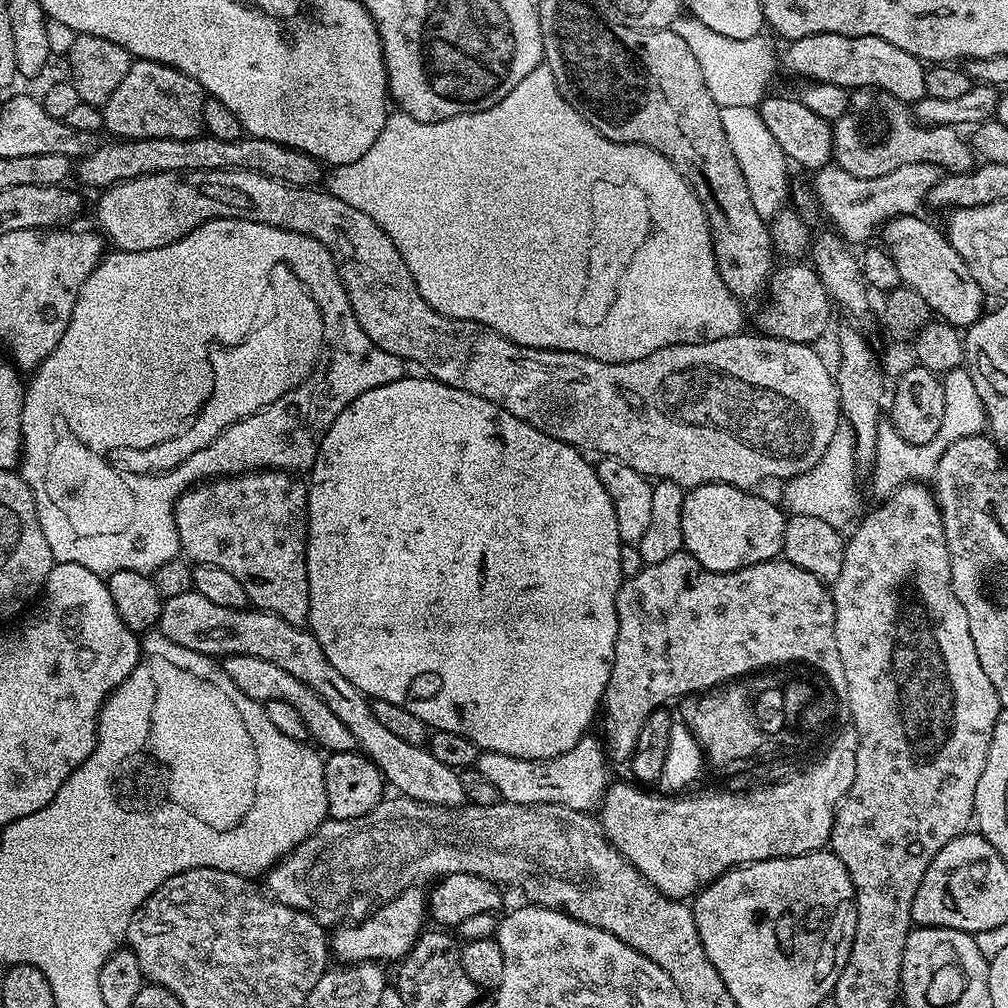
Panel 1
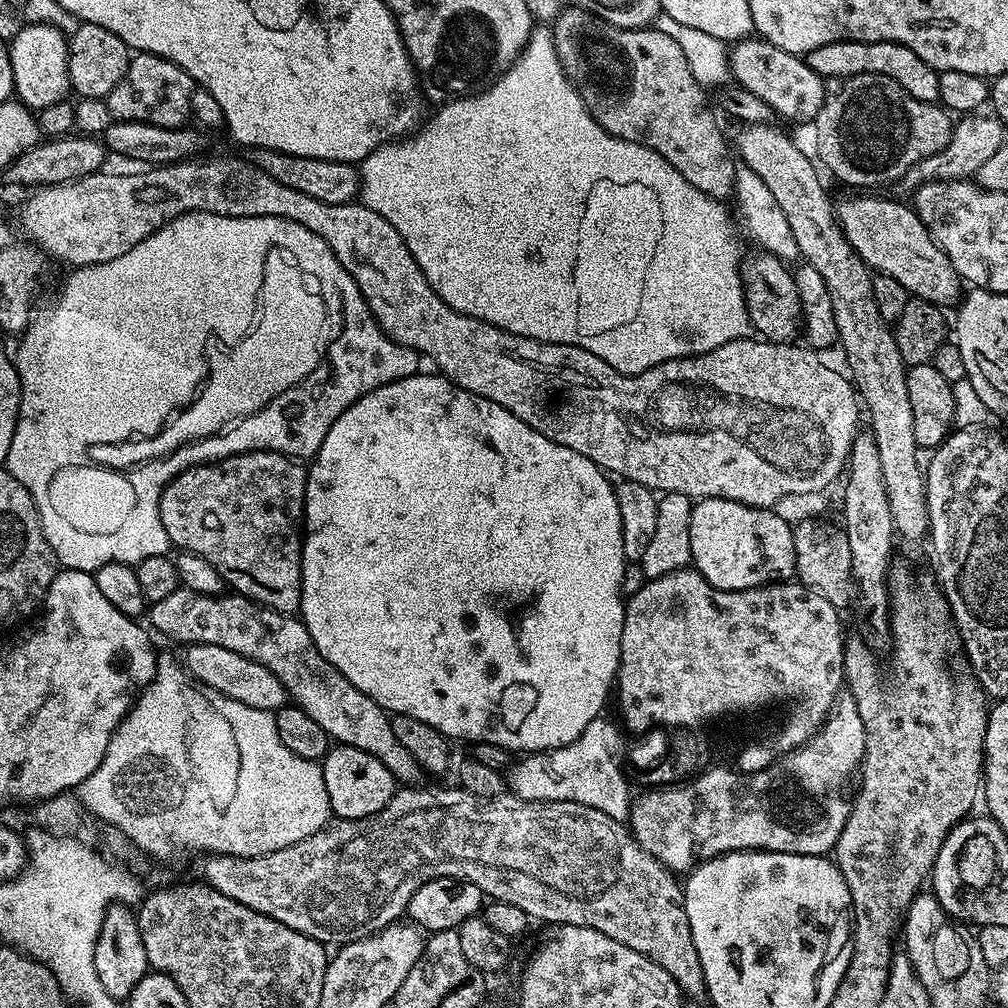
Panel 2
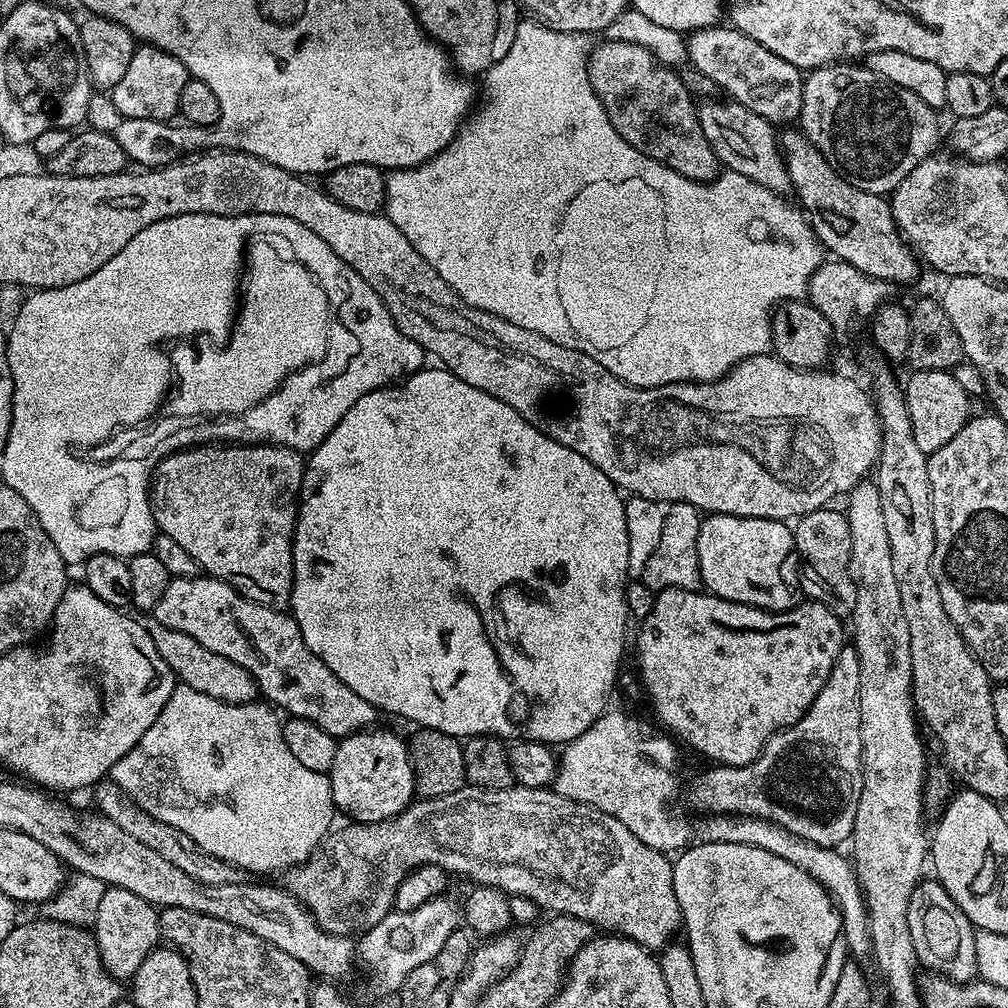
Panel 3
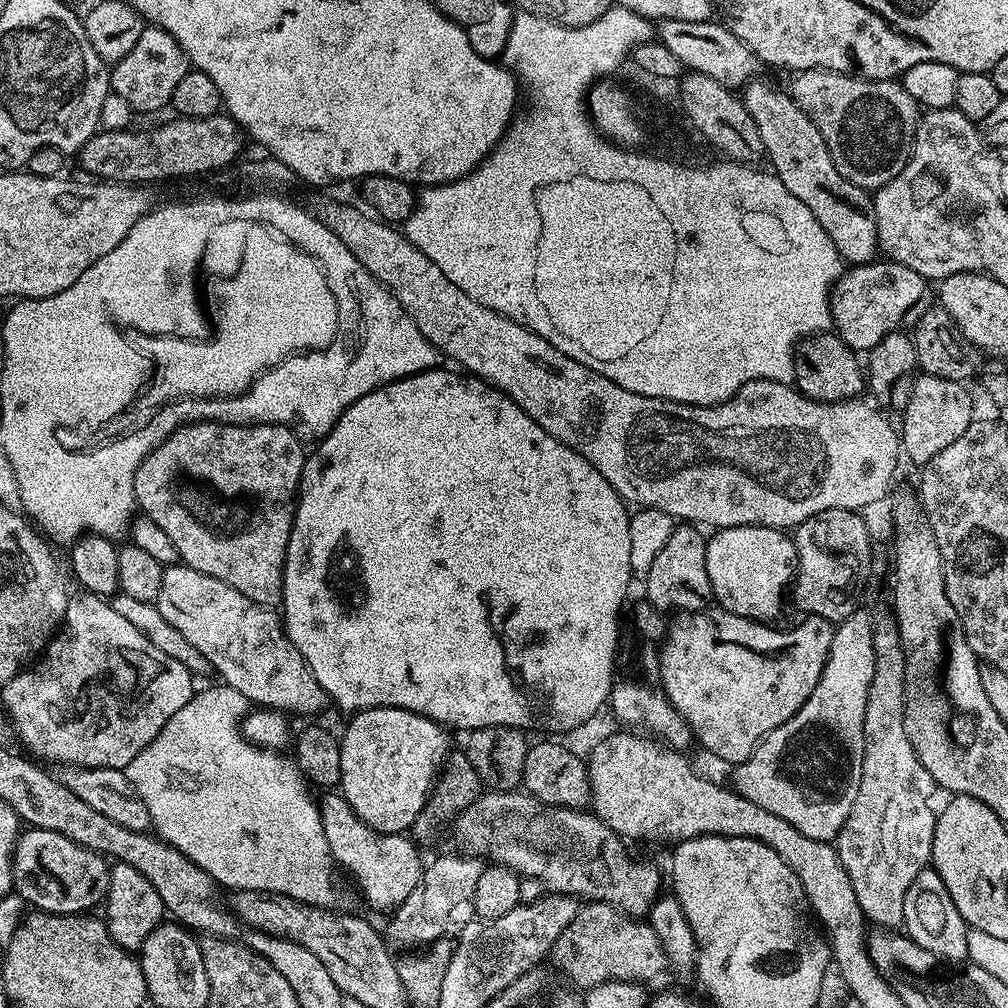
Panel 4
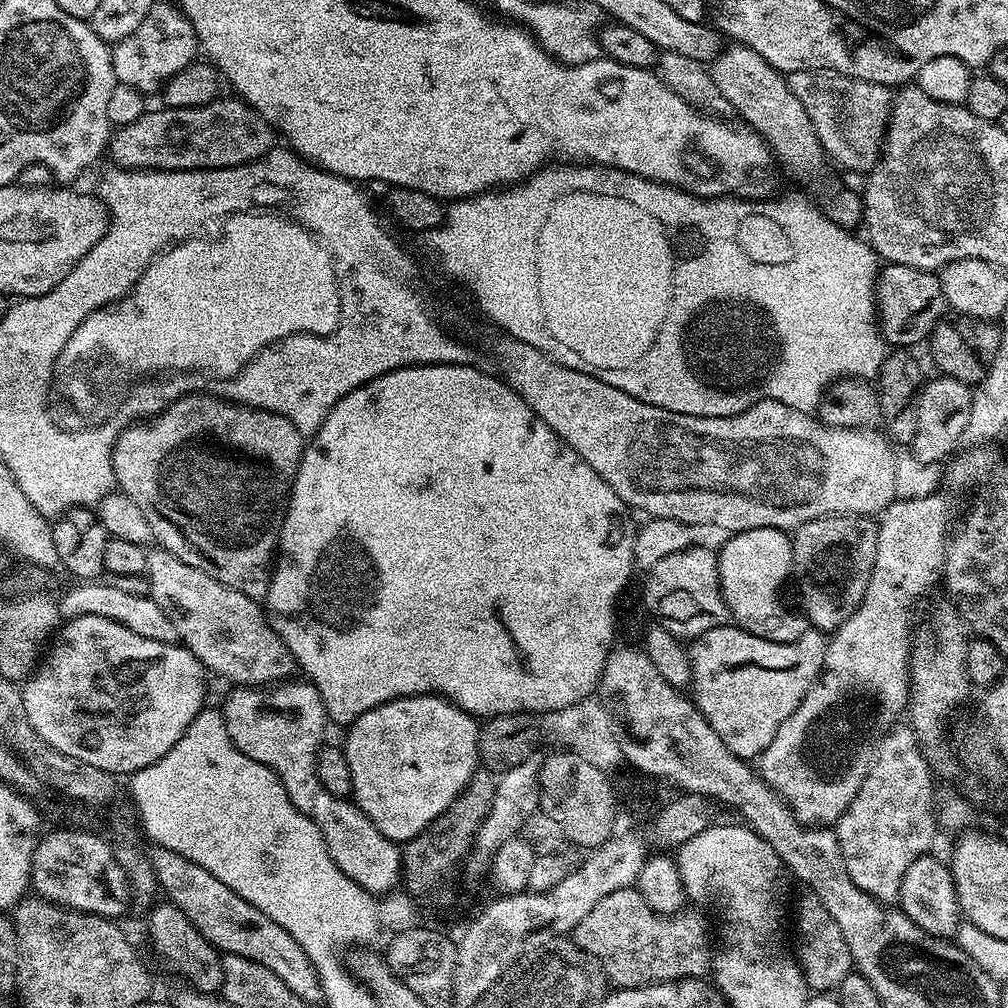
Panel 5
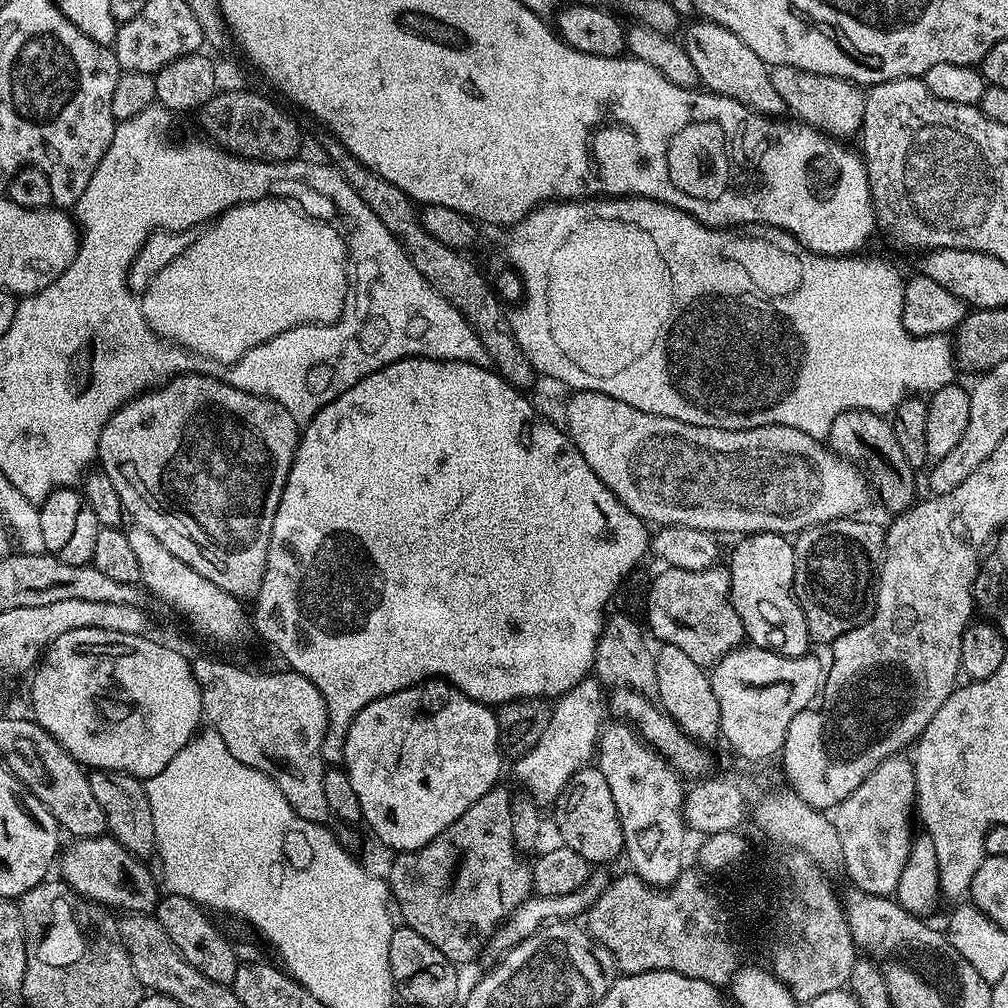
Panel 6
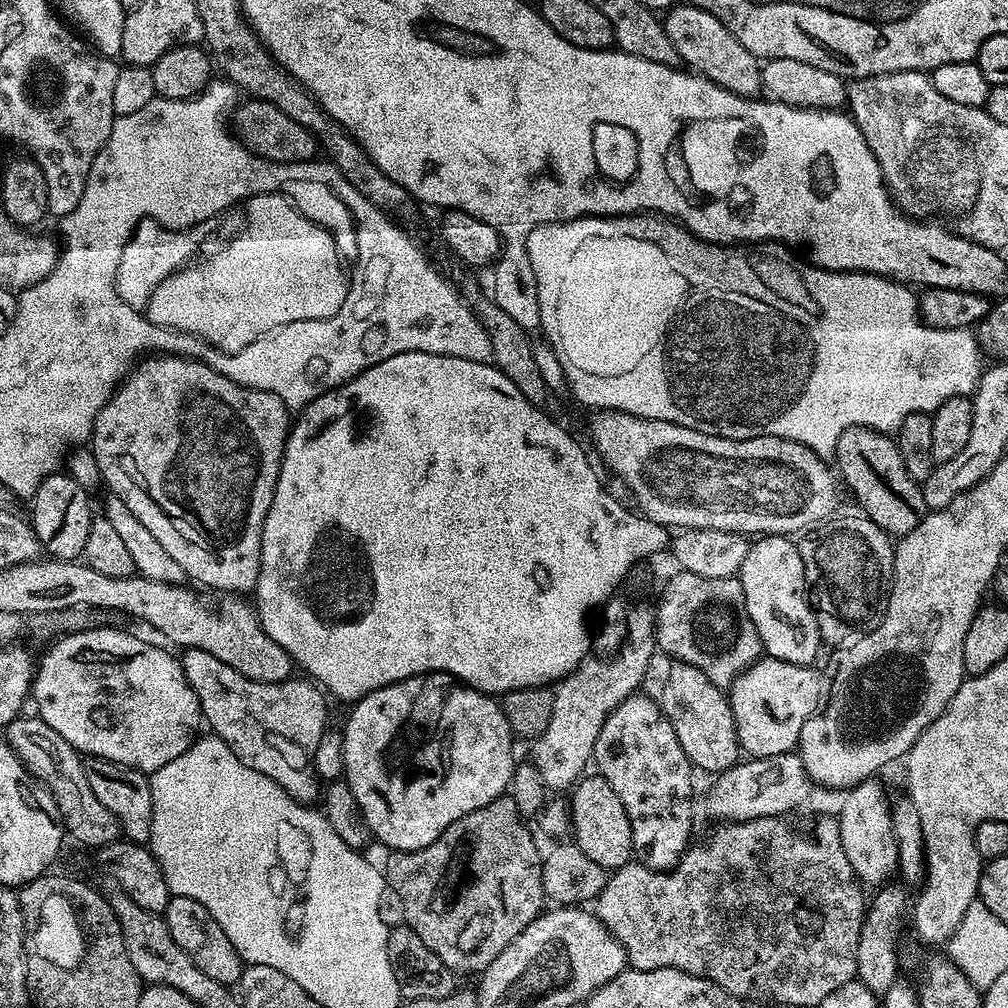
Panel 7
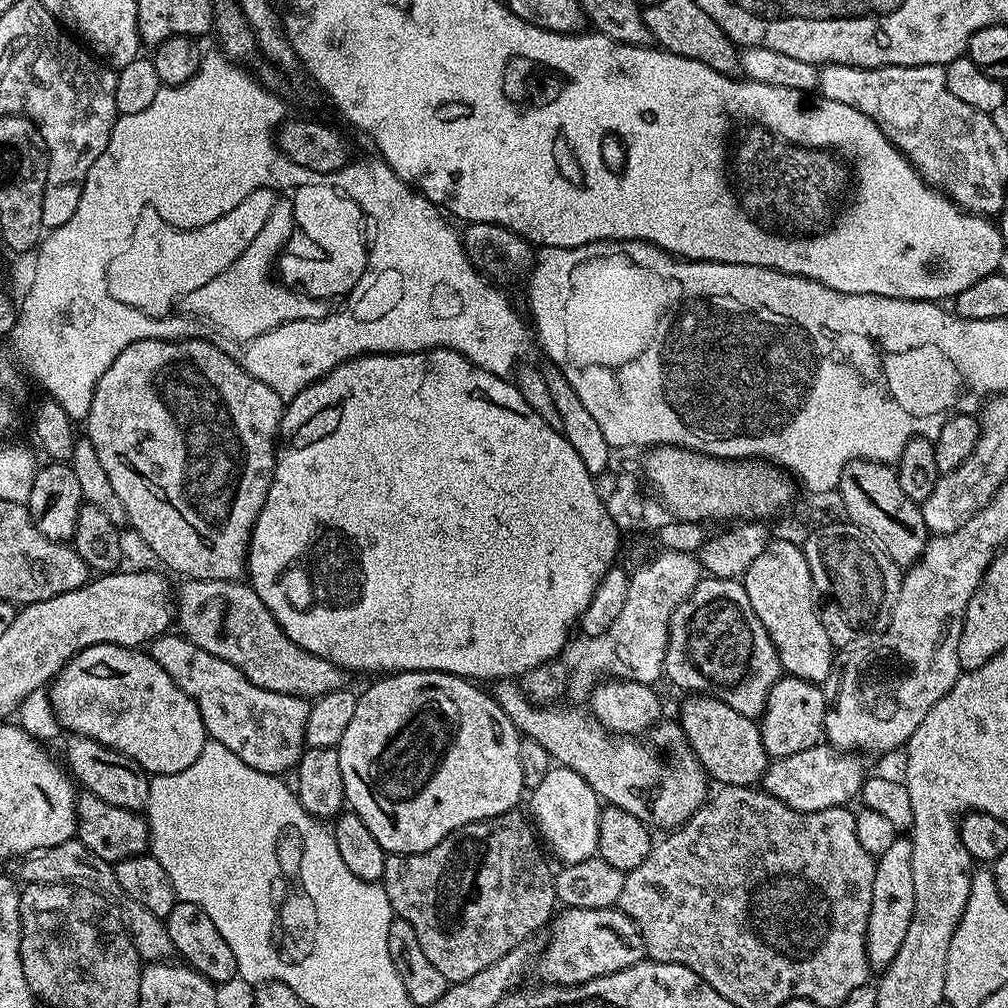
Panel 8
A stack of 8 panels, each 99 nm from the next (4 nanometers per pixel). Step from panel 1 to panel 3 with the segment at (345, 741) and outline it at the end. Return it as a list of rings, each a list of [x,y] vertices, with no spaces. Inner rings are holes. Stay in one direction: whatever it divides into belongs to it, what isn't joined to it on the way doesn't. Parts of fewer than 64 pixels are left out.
[[[155,618],[145,619],[143,626],[150,634],[154,646],[158,646],[158,654],[162,654],[166,666],[170,666],[170,670],[183,687],[198,690],[198,694],[218,698],[227,704],[251,704],[257,699],[256,680],[246,669],[238,666],[238,662],[230,662],[230,658],[222,658],[222,654],[206,650],[206,646],[202,646],[202,642],[194,642],[190,634],[170,630],[170,626],[162,626]]]

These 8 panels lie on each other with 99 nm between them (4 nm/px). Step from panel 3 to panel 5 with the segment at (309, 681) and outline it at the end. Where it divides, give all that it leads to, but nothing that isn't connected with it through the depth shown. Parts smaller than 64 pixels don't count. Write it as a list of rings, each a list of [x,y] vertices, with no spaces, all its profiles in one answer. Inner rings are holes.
[[[159,546],[148,552],[146,570],[152,600],[158,602],[158,606],[162,606],[166,613],[166,618],[174,622],[174,630],[178,630],[180,635],[179,643],[189,648],[209,673],[217,672],[218,675],[233,680],[231,683],[236,686],[271,686],[287,681],[291,677],[288,675],[297,671],[296,659],[290,654],[282,638],[278,638],[278,634],[269,626],[265,609],[257,601],[210,578],[210,574],[198,570],[198,566],[182,562],[182,558]]]

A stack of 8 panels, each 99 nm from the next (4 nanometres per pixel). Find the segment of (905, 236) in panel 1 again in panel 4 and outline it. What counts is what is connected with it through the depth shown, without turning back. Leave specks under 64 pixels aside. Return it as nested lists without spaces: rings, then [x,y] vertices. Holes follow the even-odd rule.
[[[753,78],[744,85],[742,99],[750,118],[754,118],[754,126],[758,126],[758,134],[762,134],[764,156],[772,163],[771,171],[794,198],[810,206],[810,214],[818,218],[818,226],[830,234],[830,240],[849,265],[869,263],[878,252],[873,197],[838,174],[818,126],[810,122],[796,99],[785,89],[783,92],[770,81],[760,79]]]

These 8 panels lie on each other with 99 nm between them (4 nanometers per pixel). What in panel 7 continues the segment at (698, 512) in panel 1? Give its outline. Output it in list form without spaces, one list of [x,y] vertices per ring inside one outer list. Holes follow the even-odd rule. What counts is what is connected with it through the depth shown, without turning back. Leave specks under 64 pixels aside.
[[[761,535],[757,542],[749,543],[746,562],[742,562],[738,578],[742,582],[742,594],[746,594],[746,610],[750,614],[750,622],[754,622],[754,630],[758,630],[761,649],[771,659],[790,662],[791,664],[815,665],[816,655],[822,649],[820,631],[812,605],[808,602],[808,593],[804,582],[802,554],[796,548],[796,540],[787,535]]]

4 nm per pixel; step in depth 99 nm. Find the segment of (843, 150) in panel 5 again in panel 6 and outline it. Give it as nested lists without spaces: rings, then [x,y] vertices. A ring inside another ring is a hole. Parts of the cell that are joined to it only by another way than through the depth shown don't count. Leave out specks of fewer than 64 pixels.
[[[778,66],[771,69],[774,90],[778,90],[785,109],[793,112],[797,121],[827,132],[837,138],[848,138],[864,127],[864,92],[850,80],[837,76],[800,72],[794,66]]]

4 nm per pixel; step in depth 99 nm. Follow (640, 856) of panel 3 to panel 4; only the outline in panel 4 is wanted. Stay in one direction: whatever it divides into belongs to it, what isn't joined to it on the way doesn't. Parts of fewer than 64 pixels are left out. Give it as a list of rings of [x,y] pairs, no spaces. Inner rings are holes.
[[[523,790],[515,792],[485,791],[454,821],[456,840],[461,849],[478,850],[485,861],[502,864],[523,878],[538,878],[549,893],[558,896],[575,896],[584,902],[613,904],[621,912],[637,918],[647,917],[651,906],[661,895],[660,872],[644,860],[631,860],[624,849],[625,841],[611,832],[595,814],[579,808],[555,808],[543,804]]]

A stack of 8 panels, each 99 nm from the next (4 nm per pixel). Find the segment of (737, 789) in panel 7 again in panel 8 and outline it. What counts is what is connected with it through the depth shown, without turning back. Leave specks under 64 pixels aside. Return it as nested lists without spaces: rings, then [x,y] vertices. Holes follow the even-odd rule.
[[[821,742],[810,750],[798,750],[798,754],[773,759],[764,772],[762,788],[778,798],[778,802],[786,802],[786,806],[803,812],[848,806],[853,803],[852,799],[855,801],[859,797],[860,787],[864,785],[864,760],[863,755],[842,752]]]

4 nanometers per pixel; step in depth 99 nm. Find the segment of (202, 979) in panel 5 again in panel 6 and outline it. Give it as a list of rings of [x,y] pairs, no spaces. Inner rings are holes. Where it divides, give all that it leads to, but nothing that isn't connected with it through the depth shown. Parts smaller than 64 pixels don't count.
[[[168,892],[157,900],[154,915],[162,930],[170,934],[170,942],[174,942],[174,946],[182,954],[182,958],[190,962],[190,966],[206,974],[210,982],[232,985],[241,961],[236,957],[235,946],[212,925],[213,917],[205,909],[182,894]]]

